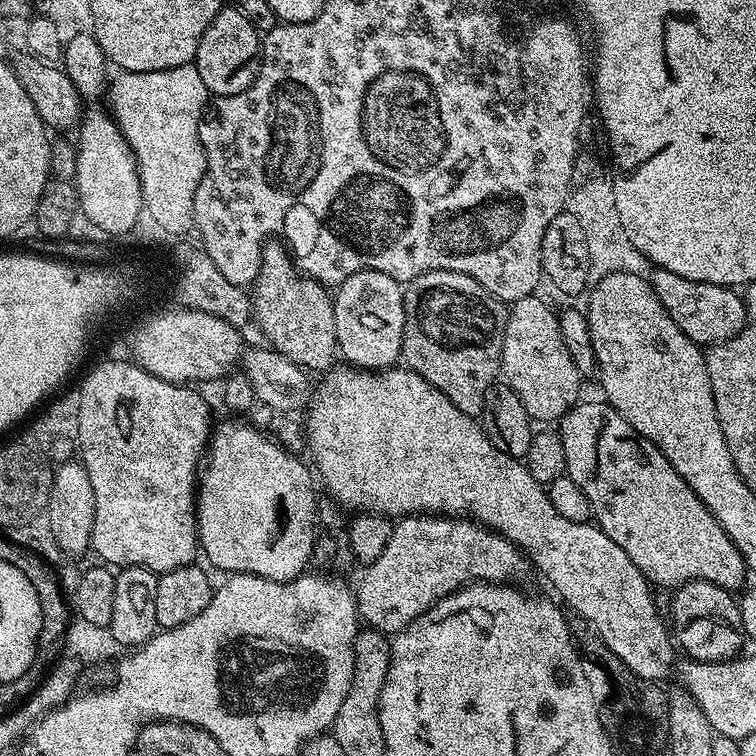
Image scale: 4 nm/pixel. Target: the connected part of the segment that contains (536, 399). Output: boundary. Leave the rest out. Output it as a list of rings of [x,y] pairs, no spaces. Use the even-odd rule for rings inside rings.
[[[533,294],[511,301],[502,338],[500,370],[508,387],[522,398],[522,406],[526,406],[533,421],[556,422],[581,399],[582,377],[574,366],[574,358],[570,358],[570,350],[560,329],[559,315],[555,311],[552,313],[551,306],[538,297]]]

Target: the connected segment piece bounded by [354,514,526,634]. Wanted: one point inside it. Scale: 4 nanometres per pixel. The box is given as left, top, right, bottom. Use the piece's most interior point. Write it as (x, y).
(429, 556)

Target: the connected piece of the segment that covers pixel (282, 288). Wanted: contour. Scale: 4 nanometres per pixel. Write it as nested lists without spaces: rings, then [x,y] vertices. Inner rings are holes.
[[[265,243],[260,269],[250,285],[250,299],[254,324],[264,331],[269,340],[265,341],[275,351],[309,373],[328,371],[336,337],[333,297],[325,285],[301,273],[283,243]]]

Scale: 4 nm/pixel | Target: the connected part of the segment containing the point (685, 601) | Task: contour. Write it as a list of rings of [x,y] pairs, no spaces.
[[[691,580],[681,584],[672,592],[672,615],[670,628],[674,633],[675,643],[681,653],[685,652],[688,660],[701,660],[704,664],[720,664],[723,660],[734,660],[741,655],[740,647],[746,644],[742,614],[737,597],[727,588],[714,586],[714,582]]]

